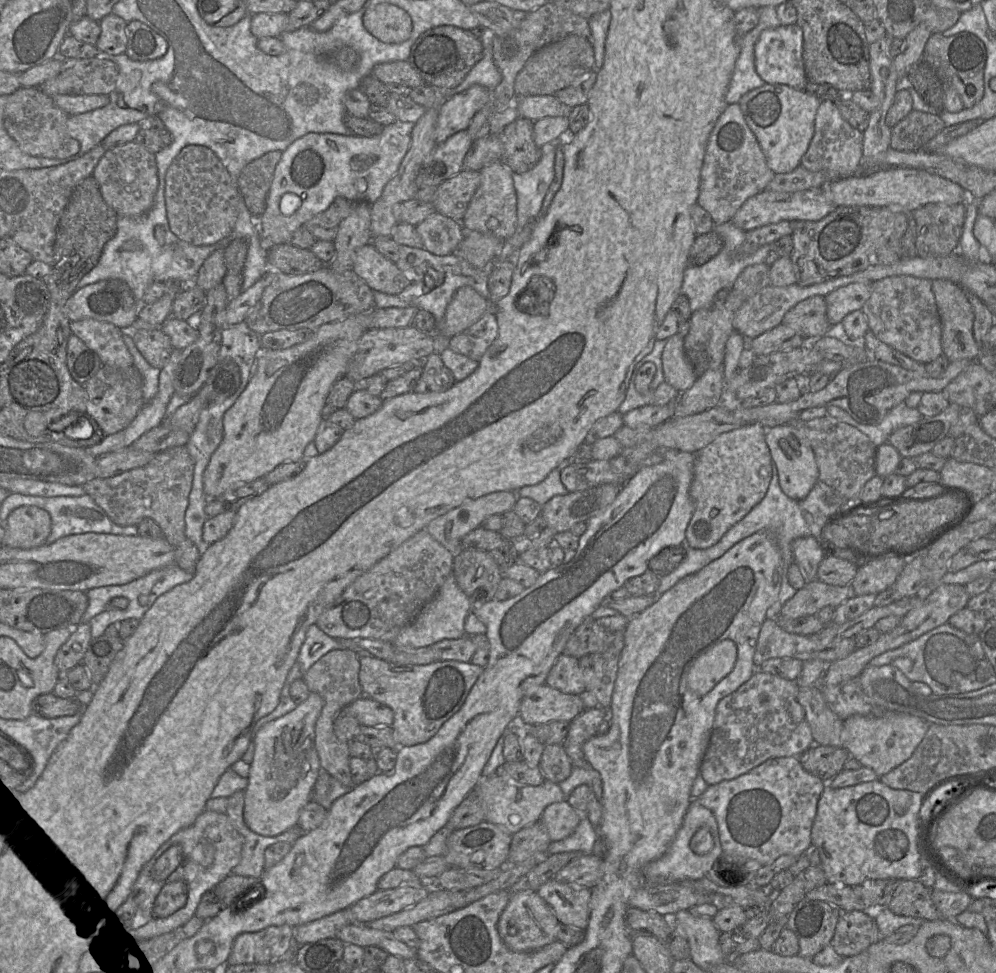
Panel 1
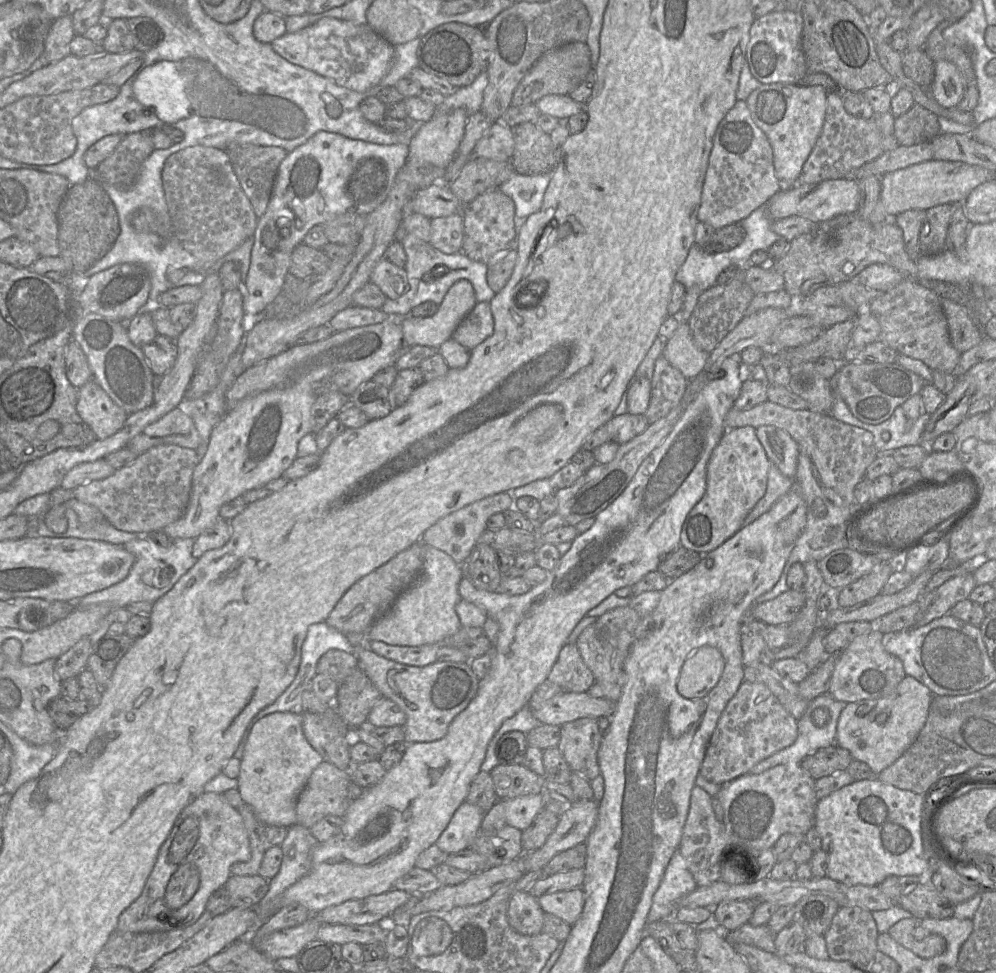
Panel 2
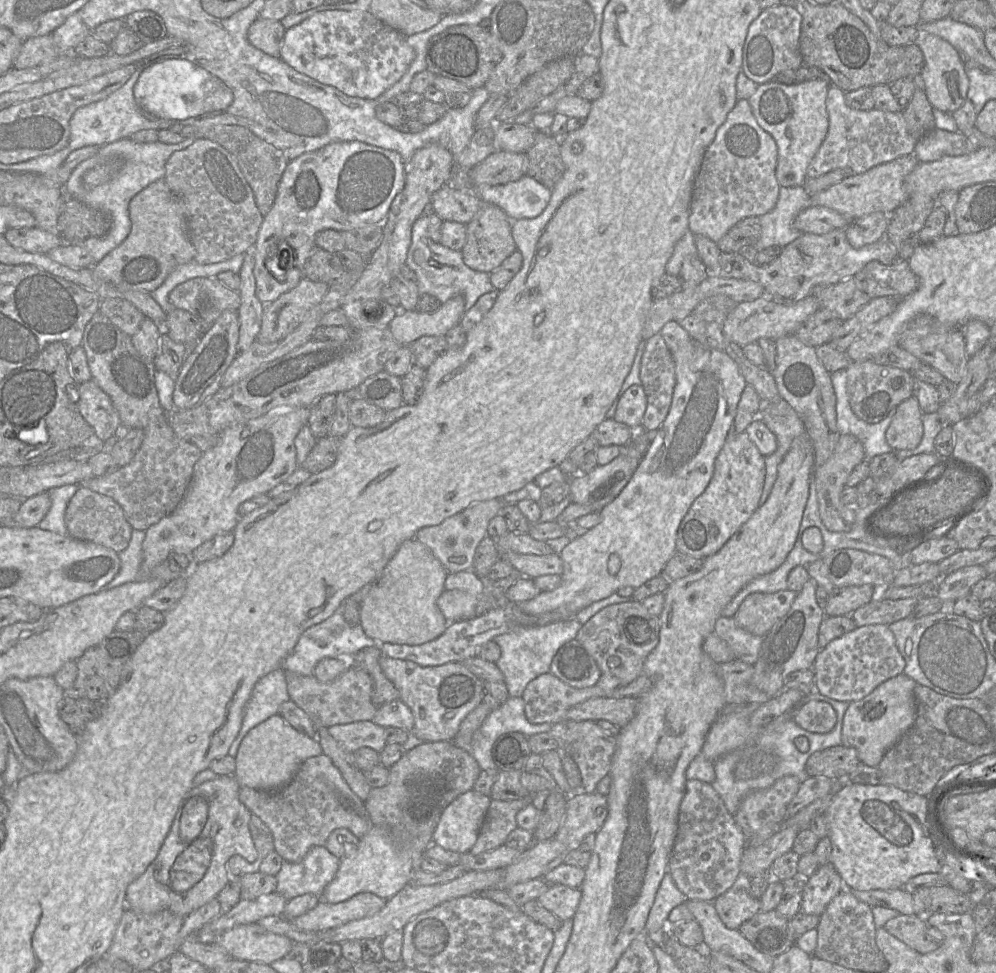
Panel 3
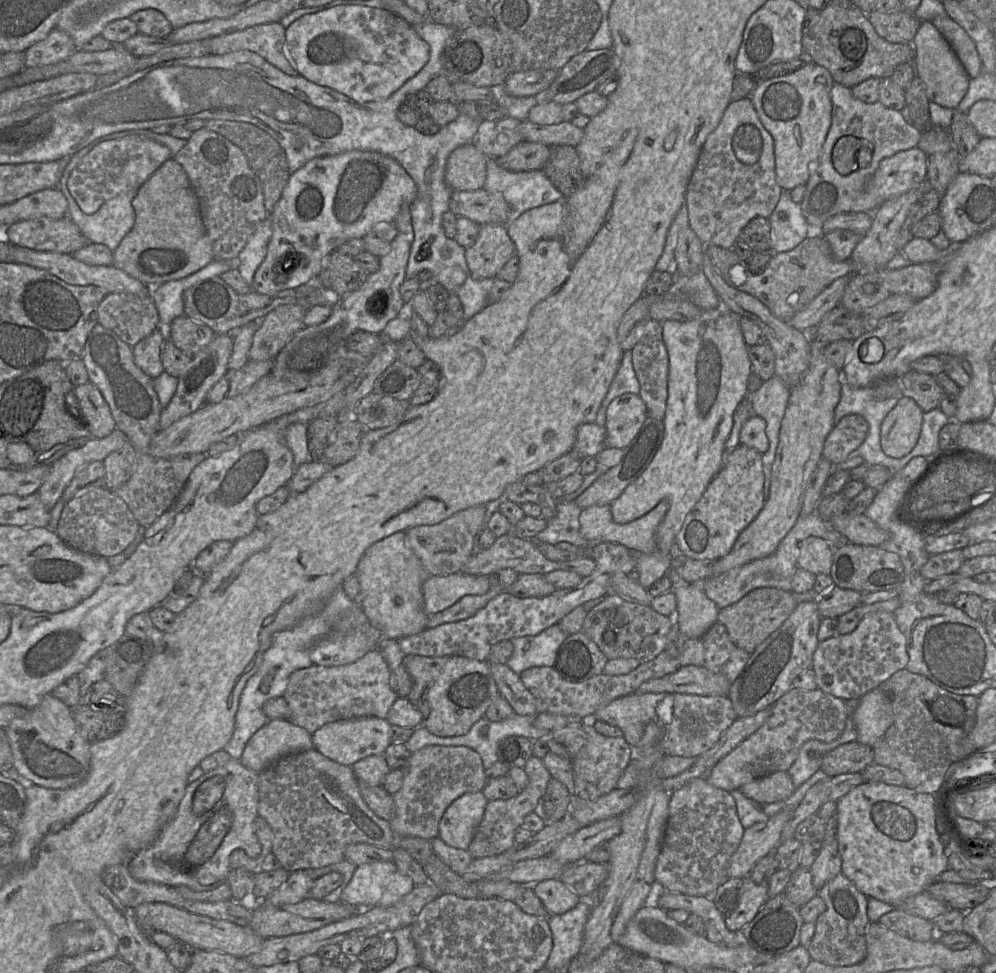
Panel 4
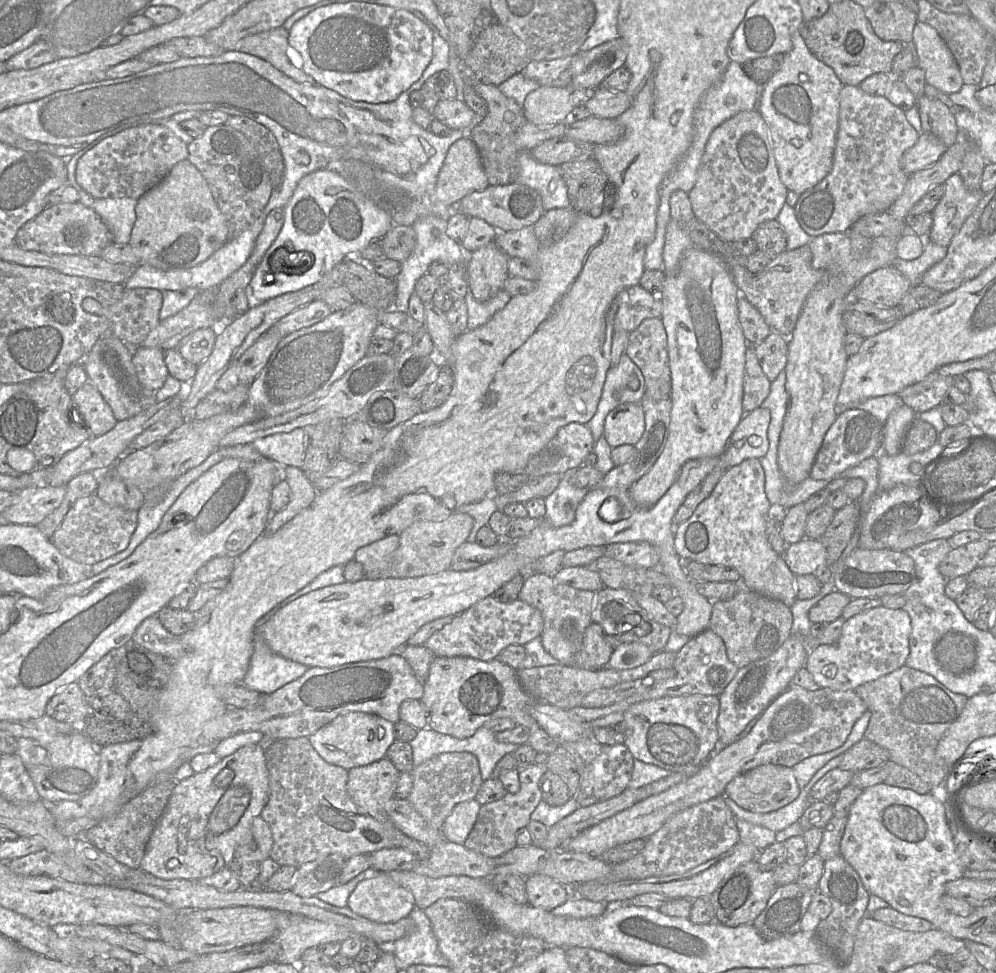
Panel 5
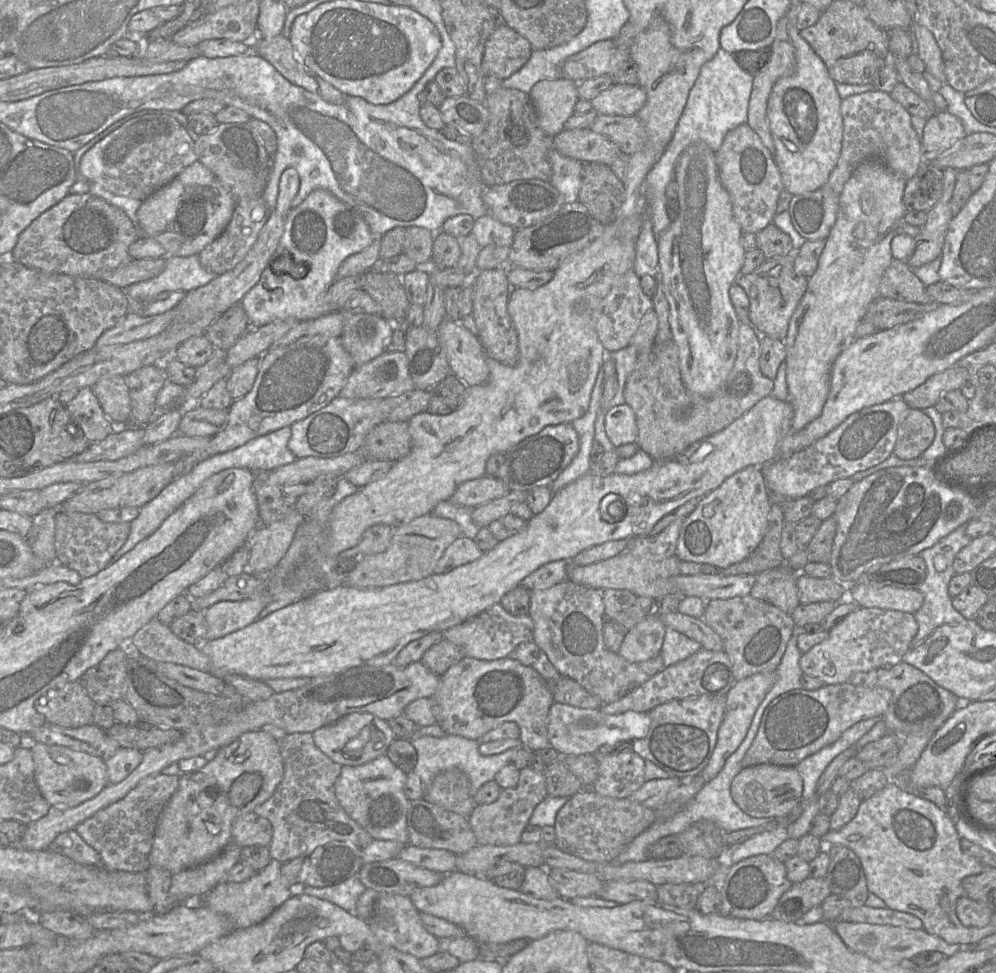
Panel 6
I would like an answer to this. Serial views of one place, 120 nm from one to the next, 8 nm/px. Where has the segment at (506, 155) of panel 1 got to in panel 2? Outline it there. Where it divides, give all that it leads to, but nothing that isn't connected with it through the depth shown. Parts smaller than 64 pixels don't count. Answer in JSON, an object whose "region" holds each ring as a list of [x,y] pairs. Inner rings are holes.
{"region":[[[534,122],[512,127],[515,147],[510,163],[515,172],[533,176],[552,173],[560,160],[560,150],[554,146],[549,134]]]}

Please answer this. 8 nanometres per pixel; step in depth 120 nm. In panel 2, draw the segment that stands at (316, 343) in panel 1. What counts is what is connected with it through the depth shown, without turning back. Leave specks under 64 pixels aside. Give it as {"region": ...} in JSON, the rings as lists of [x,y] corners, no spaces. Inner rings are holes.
{"region":[[[283,387],[246,397],[228,410],[213,428],[207,451],[194,469],[190,499],[184,514],[161,531],[170,538],[195,539],[220,519],[219,510],[223,504],[280,478],[298,457],[297,447],[300,439],[313,432],[311,410],[316,397],[311,391],[304,391],[302,388]]]}

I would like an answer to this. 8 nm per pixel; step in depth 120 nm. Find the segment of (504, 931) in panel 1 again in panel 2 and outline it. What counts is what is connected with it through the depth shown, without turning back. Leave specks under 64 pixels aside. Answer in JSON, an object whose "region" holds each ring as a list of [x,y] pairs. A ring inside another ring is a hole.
{"region":[[[528,890],[516,891],[508,902],[509,925],[519,934],[534,936],[542,933],[544,915],[538,898]]]}

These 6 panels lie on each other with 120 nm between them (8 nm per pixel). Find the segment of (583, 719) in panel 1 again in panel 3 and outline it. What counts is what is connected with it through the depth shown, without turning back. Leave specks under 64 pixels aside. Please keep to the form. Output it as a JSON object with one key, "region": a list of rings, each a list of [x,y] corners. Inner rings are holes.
{"region":[[[590,720],[559,722],[553,724],[549,733],[557,742],[557,750],[570,756],[578,766],[582,780],[580,791],[594,793],[598,782],[610,773],[616,751],[616,737],[606,734],[595,721]]]}

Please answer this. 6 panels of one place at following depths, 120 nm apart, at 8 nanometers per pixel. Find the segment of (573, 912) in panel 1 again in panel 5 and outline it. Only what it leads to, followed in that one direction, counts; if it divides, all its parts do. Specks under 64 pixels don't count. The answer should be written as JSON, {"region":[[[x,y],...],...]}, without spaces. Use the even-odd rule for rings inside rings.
{"region":[[[534,873],[525,878],[528,904],[547,911],[565,903],[572,895],[571,889],[542,873]]]}

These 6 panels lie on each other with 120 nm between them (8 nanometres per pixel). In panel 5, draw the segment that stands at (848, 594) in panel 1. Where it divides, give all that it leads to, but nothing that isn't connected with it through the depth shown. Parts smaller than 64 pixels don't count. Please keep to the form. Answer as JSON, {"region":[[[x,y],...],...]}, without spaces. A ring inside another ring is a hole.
{"region":[[[740,590],[729,599],[713,601],[708,629],[724,642],[728,659],[739,669],[773,654],[790,637],[791,610],[783,602],[748,590]]]}

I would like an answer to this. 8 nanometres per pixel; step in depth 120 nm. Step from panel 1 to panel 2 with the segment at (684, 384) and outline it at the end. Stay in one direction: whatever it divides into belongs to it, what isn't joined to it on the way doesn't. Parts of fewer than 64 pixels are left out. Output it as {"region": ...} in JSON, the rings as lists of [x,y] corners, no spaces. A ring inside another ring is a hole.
{"region":[[[681,322],[673,335],[667,339],[662,355],[688,381],[704,371],[709,358],[709,353],[695,344],[690,326],[686,322]]]}

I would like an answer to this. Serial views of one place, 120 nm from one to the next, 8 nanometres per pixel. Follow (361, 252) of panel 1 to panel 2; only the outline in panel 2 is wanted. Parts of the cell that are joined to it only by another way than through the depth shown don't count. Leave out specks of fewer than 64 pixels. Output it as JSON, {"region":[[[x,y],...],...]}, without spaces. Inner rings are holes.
{"region":[[[385,257],[374,267],[370,282],[376,284],[387,298],[396,300],[409,288],[406,271],[391,263]]]}

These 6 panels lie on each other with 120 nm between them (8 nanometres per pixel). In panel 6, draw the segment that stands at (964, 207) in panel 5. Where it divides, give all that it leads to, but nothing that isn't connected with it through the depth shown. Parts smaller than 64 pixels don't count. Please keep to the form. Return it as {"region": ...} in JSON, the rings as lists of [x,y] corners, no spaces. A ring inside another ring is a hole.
{"region":[[[943,169],[943,191],[939,201],[927,212],[927,221],[915,238],[917,245],[907,259],[911,268],[927,264],[941,256],[949,225],[954,218],[950,207],[958,170]]]}

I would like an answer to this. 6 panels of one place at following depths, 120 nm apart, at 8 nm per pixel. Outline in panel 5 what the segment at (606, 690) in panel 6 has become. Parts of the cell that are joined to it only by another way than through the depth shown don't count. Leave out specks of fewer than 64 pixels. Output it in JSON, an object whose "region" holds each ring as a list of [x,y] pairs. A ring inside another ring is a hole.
{"region":[[[532,573],[525,578],[518,599],[537,608],[541,612],[544,626],[540,638],[544,649],[557,659],[559,664],[568,665],[572,656],[581,650],[584,633],[592,624],[591,614],[595,605],[596,596],[597,592],[576,589],[569,585],[558,583],[551,576],[542,573]]]}

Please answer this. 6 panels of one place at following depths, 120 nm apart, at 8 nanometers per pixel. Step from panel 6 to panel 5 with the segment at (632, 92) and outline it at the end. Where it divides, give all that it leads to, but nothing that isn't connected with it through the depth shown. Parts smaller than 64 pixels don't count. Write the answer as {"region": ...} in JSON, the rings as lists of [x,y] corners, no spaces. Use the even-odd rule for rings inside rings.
{"region":[[[597,88],[594,96],[585,104],[592,115],[599,118],[616,119],[630,107],[630,99],[625,91]]]}

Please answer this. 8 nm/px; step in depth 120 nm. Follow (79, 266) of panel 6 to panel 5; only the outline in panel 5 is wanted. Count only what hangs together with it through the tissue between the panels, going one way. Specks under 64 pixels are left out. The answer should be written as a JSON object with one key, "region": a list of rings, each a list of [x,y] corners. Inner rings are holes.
{"region":[[[77,201],[47,206],[18,230],[14,244],[25,250],[46,254],[99,256],[112,242],[111,233],[100,216]]]}

